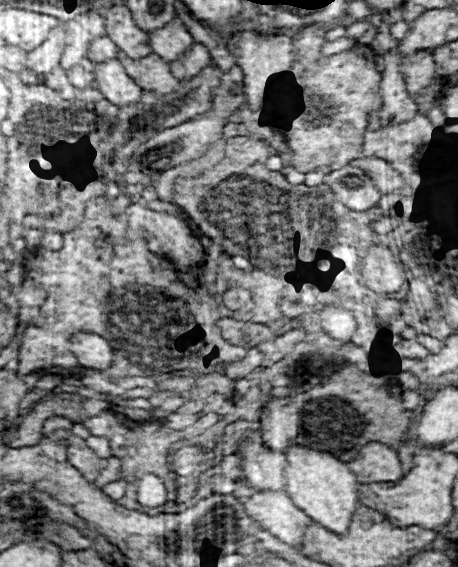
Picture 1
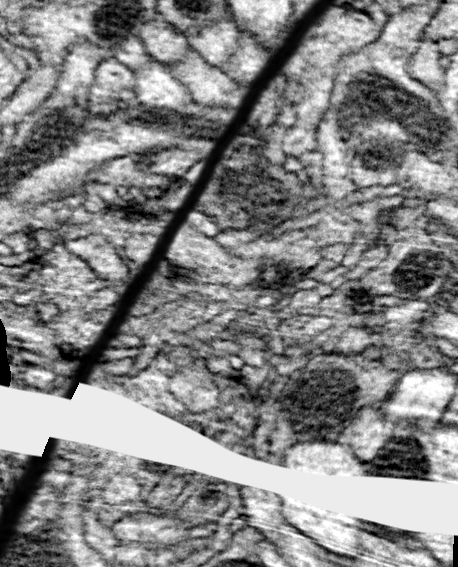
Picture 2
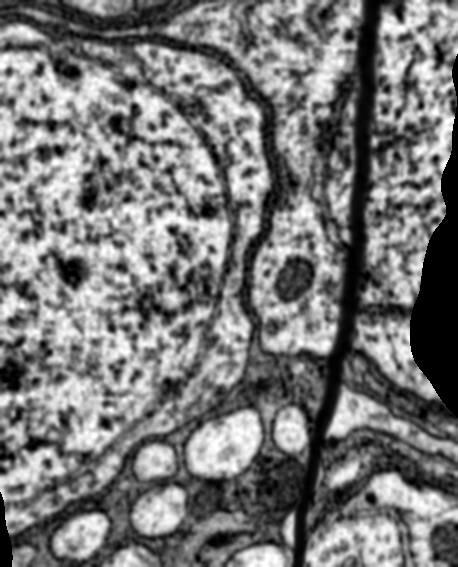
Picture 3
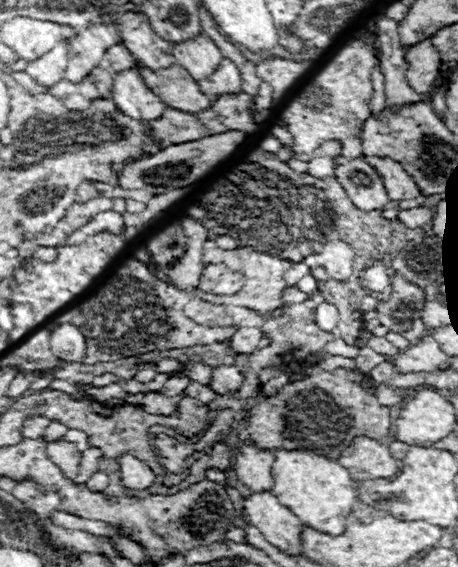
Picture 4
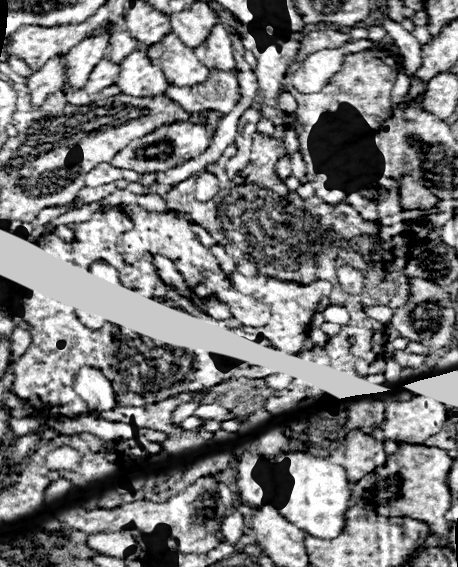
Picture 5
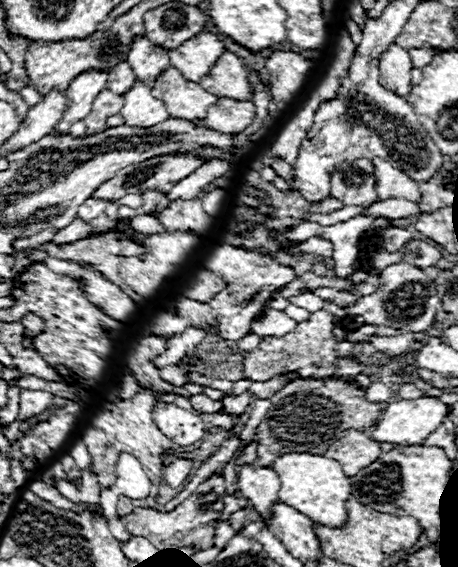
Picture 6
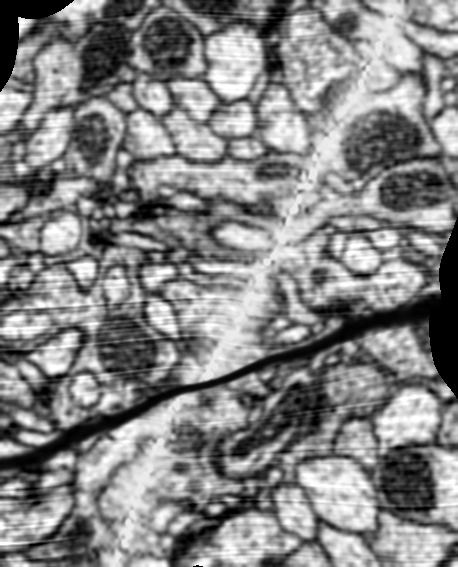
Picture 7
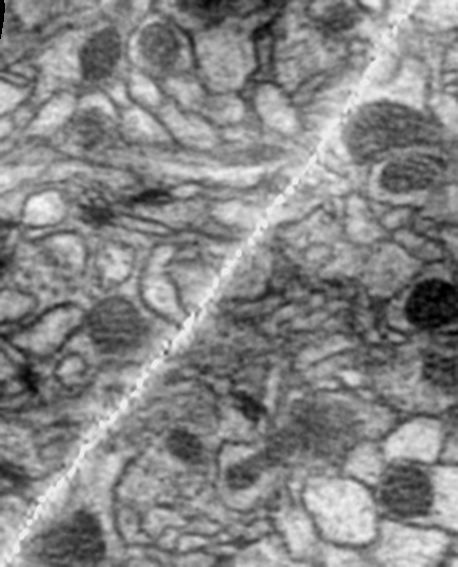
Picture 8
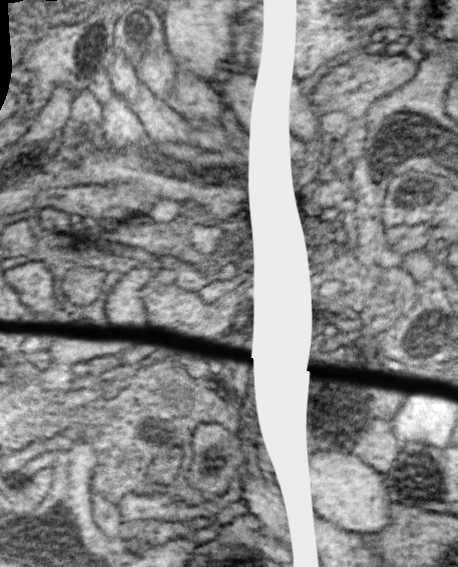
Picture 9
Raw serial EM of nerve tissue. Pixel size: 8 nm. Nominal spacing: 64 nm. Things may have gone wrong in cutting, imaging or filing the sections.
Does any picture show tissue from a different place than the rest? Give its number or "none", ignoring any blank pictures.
3

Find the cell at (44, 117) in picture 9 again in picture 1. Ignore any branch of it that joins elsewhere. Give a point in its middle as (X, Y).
(78, 34)

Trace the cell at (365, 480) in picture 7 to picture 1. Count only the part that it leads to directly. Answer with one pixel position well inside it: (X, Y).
(324, 487)

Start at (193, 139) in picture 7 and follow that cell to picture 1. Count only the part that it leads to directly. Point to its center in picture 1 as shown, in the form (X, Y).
(154, 73)

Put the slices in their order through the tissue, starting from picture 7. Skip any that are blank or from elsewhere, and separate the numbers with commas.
7, 8, 9, 2, 6, 5, 4, 1

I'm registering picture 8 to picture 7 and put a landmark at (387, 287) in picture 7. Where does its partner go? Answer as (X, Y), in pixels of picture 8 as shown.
(385, 272)

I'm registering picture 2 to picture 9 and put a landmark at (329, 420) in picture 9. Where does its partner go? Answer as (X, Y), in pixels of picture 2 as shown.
(310, 414)

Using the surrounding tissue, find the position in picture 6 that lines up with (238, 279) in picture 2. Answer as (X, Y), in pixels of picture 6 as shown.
(204, 292)

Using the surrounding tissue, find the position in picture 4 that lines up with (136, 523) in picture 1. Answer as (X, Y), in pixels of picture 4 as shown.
(126, 508)

